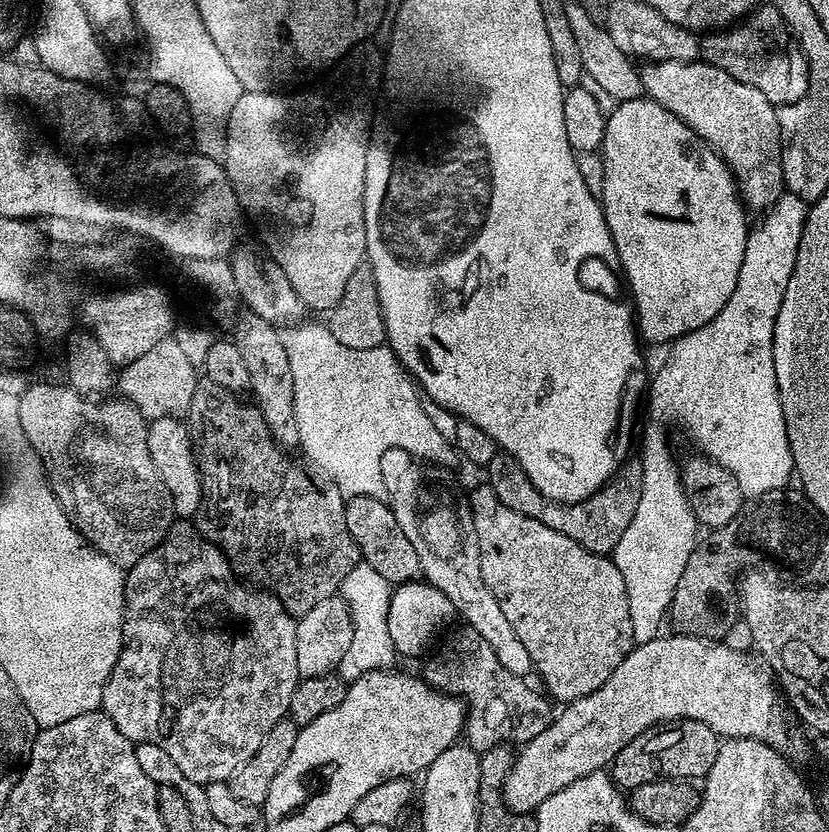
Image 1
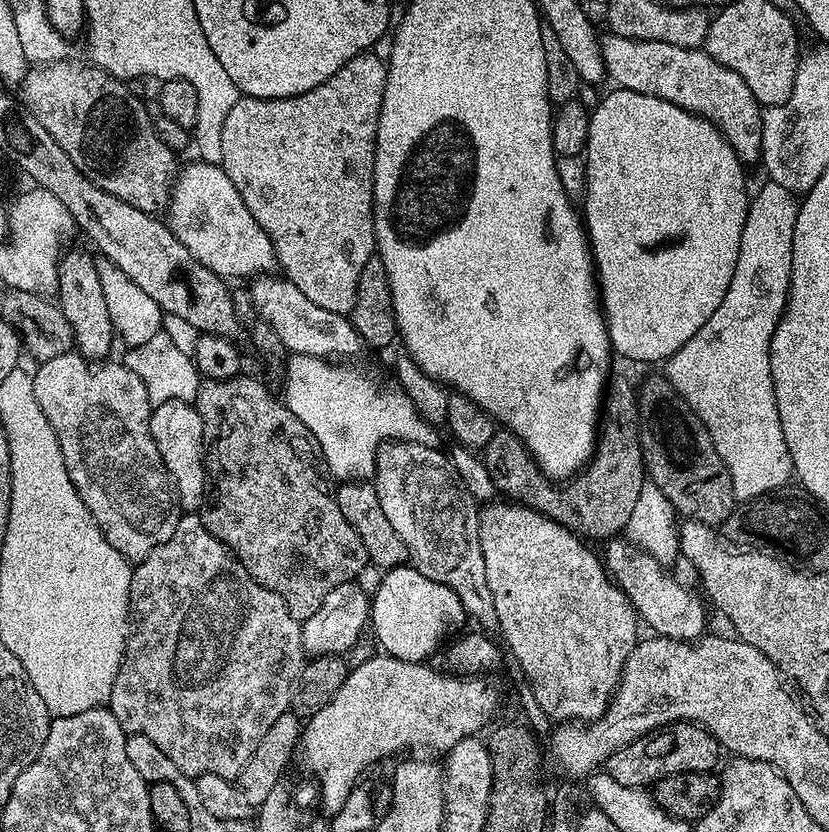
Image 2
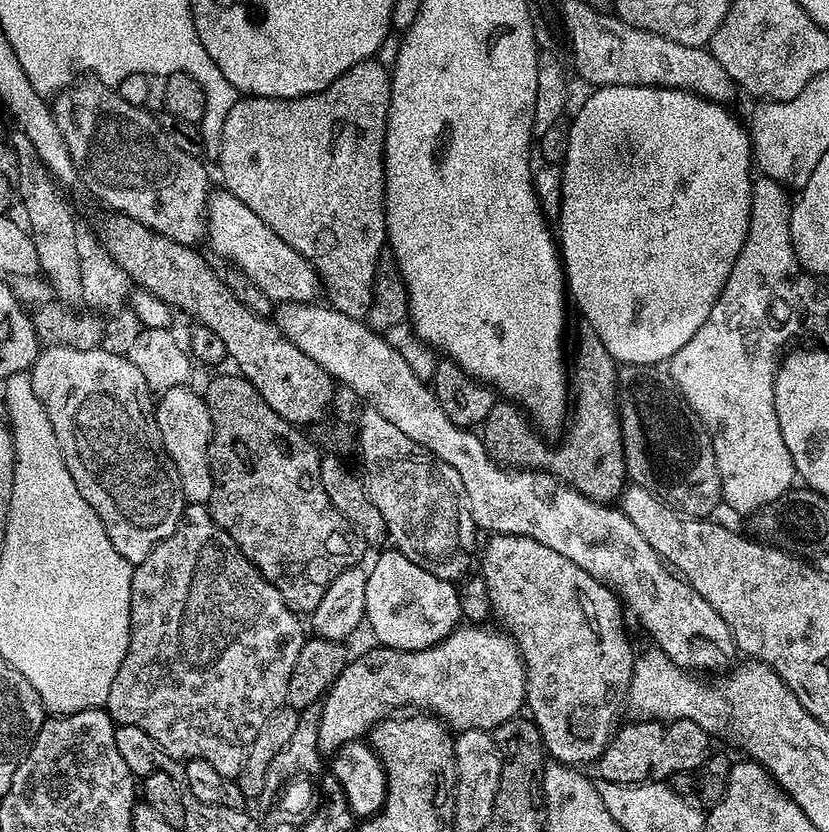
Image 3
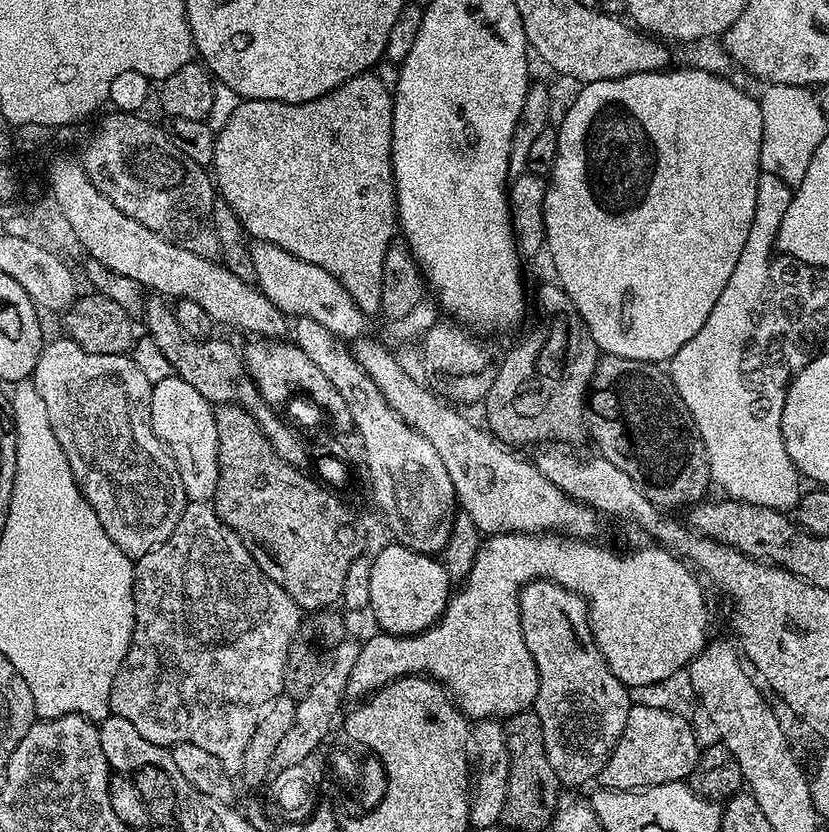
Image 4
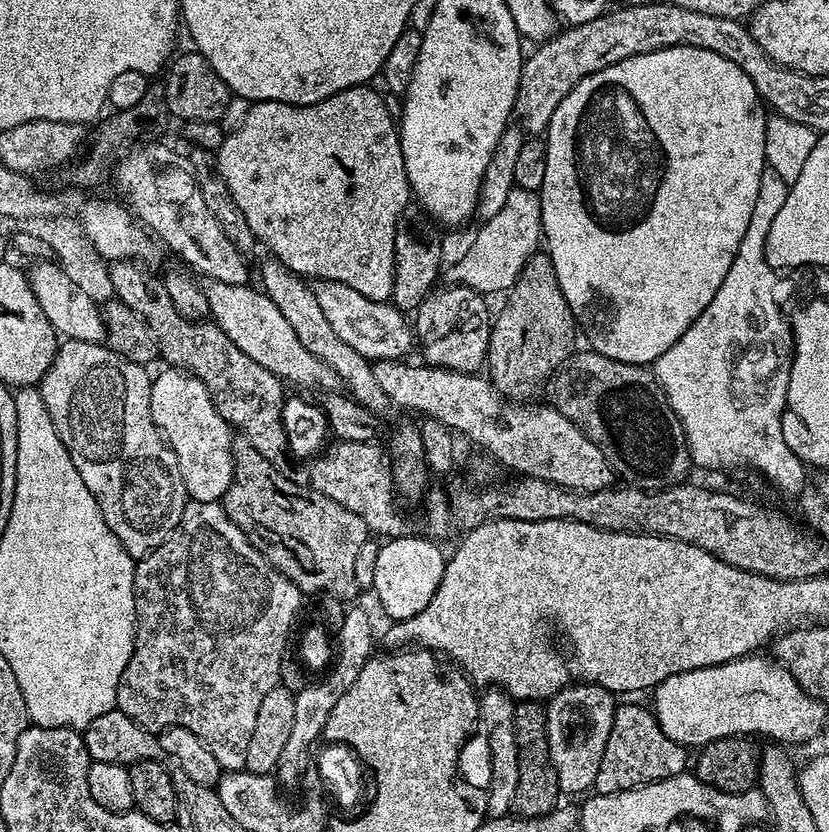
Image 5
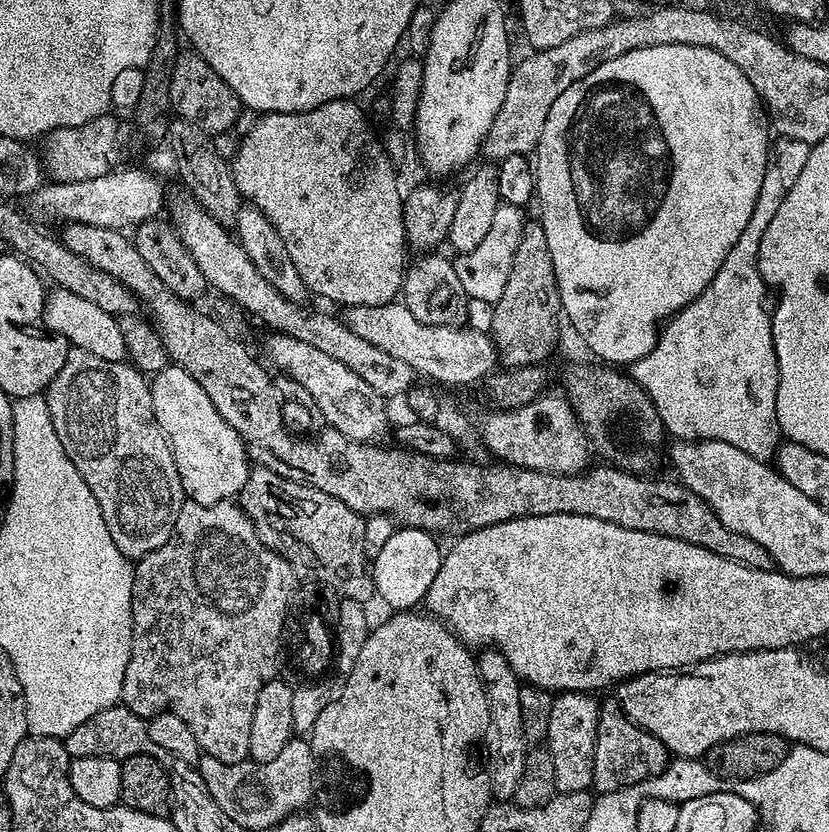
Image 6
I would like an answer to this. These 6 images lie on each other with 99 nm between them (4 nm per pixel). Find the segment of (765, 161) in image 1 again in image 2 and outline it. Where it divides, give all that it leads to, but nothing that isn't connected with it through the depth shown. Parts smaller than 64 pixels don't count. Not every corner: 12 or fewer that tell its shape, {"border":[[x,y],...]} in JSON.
{"border":[[604,34],[607,79],[760,160],[762,106],[700,48]]}

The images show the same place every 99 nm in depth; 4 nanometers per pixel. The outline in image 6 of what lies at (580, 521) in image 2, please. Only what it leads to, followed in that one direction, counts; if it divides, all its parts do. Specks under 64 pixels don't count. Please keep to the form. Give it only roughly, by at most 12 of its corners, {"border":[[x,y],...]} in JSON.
{"border":[[539,219],[492,309],[499,363],[543,365],[562,309]]}

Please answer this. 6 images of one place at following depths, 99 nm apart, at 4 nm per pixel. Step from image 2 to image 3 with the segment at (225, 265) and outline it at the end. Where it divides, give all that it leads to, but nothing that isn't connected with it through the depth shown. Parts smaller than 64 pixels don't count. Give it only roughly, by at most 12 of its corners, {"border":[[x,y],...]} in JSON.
{"border":[[227,189],[206,240],[276,304],[322,292],[308,260]]}

